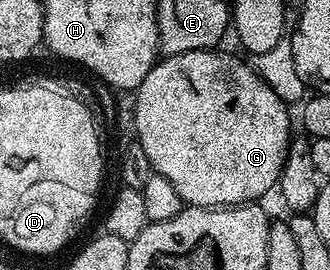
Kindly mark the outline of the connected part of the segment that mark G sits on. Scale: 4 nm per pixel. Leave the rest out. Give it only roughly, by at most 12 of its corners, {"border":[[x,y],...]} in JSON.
{"border":[[221,50],[162,58],[136,142],[182,204],[278,186],[290,108]]}

